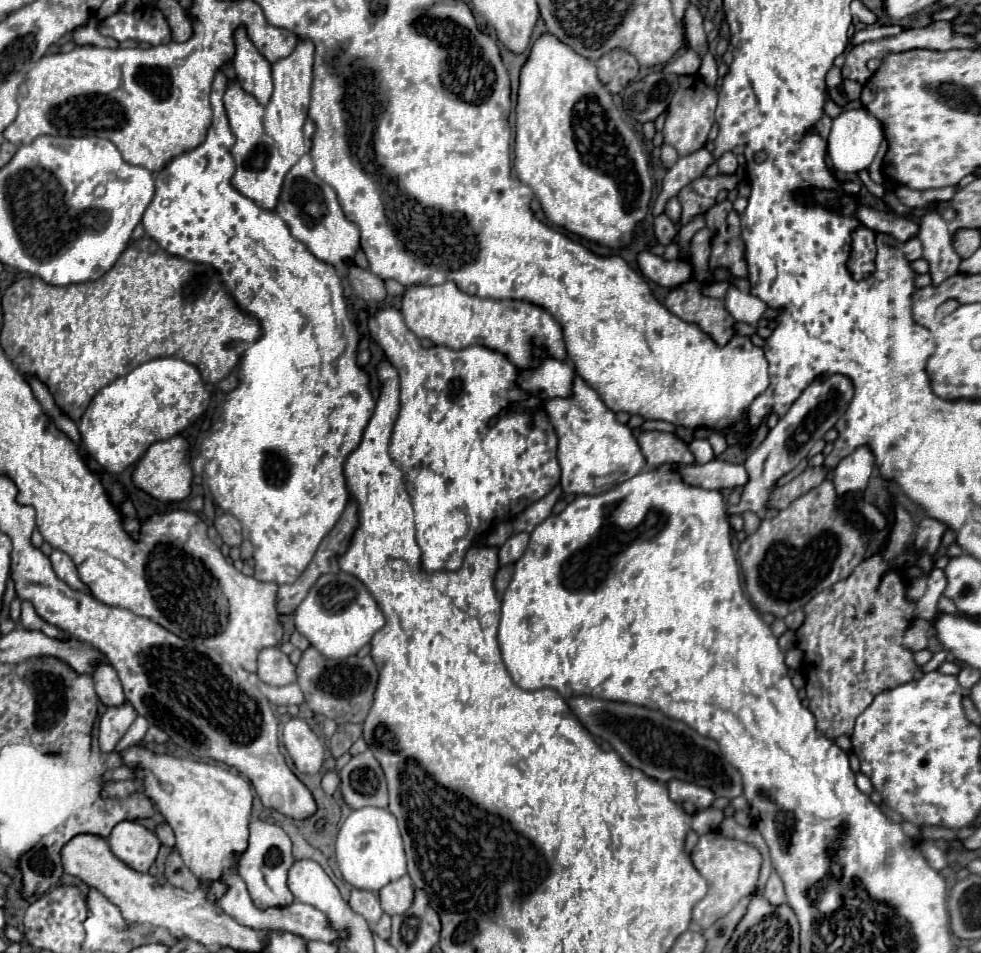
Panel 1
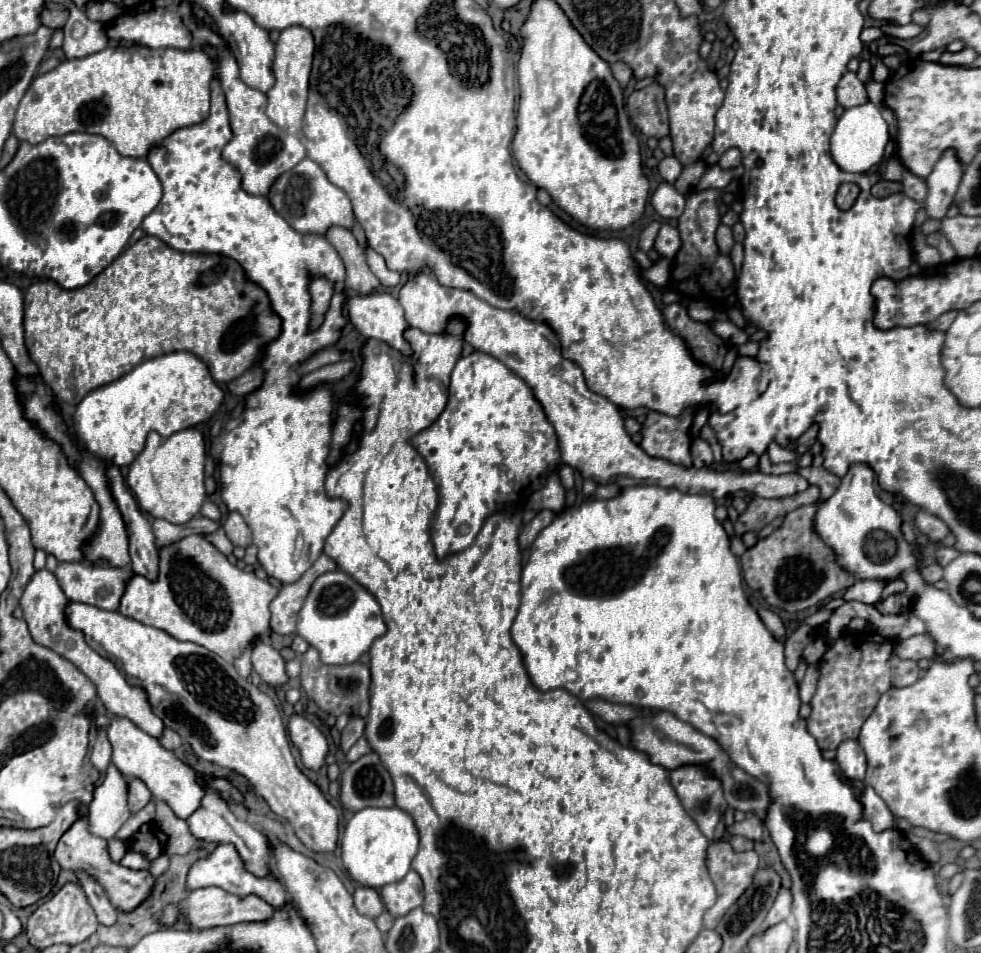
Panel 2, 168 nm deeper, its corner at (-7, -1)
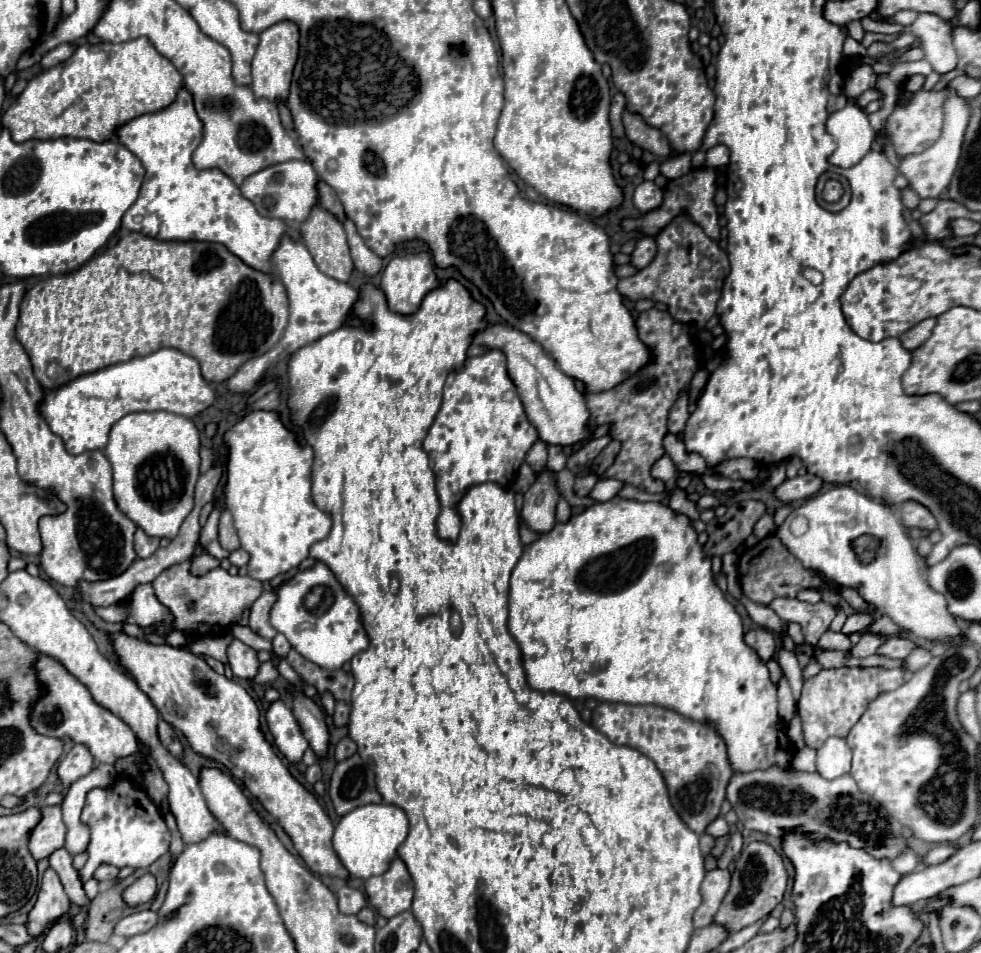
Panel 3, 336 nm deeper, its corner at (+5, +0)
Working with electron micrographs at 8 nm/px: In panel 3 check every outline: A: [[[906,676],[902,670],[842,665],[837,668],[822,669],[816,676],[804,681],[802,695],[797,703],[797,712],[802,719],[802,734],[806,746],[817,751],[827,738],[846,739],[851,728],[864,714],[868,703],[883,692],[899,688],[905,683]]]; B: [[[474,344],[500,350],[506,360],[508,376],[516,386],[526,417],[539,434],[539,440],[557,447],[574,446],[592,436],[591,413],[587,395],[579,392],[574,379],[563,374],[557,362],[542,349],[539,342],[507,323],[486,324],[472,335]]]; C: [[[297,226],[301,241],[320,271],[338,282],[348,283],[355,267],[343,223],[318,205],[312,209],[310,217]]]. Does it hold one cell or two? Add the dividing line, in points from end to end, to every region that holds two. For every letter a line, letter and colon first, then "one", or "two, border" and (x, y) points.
A: one
B: one
C: one

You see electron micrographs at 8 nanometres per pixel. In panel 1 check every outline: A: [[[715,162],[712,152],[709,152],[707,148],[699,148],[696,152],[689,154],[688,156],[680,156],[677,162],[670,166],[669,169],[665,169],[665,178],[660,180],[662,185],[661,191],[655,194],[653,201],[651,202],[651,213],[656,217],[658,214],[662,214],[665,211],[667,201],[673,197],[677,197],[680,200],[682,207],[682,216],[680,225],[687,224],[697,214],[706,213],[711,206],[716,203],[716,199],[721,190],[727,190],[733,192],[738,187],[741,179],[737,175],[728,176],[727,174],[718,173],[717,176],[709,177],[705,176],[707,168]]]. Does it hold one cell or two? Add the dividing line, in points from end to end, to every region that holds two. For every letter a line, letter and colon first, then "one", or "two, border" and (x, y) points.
A: two, border (704, 175), (687, 183), (676, 194), (677, 196)

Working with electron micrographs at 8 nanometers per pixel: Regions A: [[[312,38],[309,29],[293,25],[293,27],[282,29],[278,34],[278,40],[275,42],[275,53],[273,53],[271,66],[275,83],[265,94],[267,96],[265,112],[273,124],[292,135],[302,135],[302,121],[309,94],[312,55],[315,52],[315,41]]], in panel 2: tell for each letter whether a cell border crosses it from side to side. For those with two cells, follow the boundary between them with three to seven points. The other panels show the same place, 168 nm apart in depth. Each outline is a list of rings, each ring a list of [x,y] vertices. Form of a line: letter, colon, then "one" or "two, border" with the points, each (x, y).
A: one

